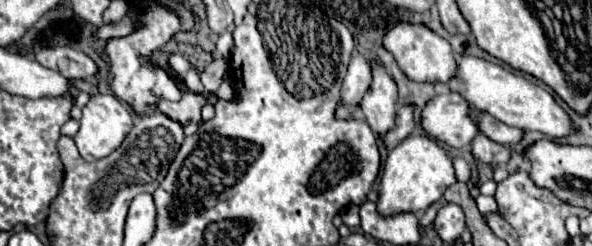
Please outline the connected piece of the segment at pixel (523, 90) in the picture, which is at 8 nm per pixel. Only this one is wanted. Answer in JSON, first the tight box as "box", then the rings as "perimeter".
{"box":[447,54,571,138],"perimeter":[[[467,54],[459,56],[457,72],[447,82],[447,88],[451,92],[461,94],[467,100],[471,110],[491,114],[493,118],[501,120],[503,124],[523,128],[523,130],[537,130],[549,138],[561,138],[561,136],[571,134],[569,116],[561,110],[561,106],[555,102],[555,98],[547,90],[525,80],[523,76],[507,72],[505,68],[501,68],[489,60],[467,56]]]}

